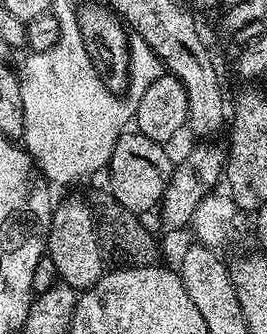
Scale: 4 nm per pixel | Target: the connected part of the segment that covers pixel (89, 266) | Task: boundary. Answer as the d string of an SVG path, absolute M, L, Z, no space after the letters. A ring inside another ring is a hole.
M70 197L53 206L46 253L52 263L56 263L56 271L63 285L70 285L76 291L85 291L102 279L104 258L98 242L98 227L94 210L87 202L85 205L80 198Z

